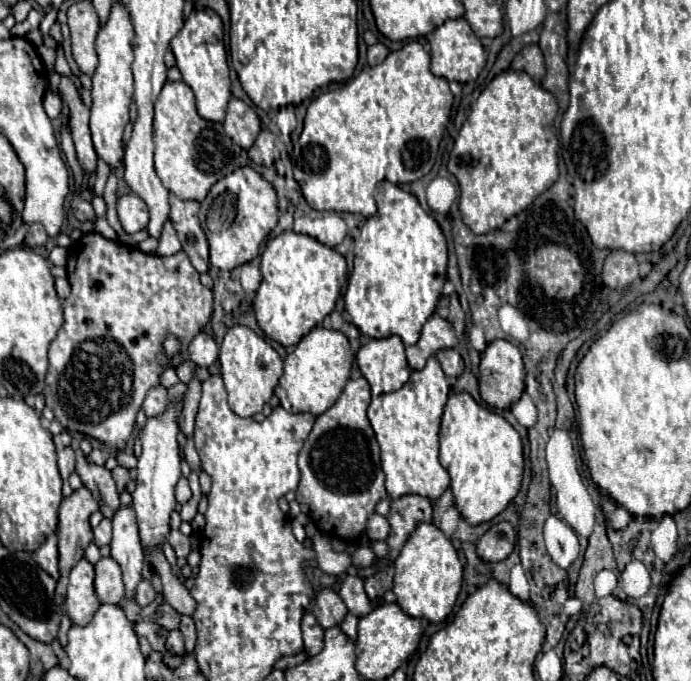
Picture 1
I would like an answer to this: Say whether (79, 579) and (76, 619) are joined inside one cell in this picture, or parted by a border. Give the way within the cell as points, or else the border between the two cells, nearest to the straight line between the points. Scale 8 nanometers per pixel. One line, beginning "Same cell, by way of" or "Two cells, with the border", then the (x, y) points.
Same cell, by way of (78, 606)

